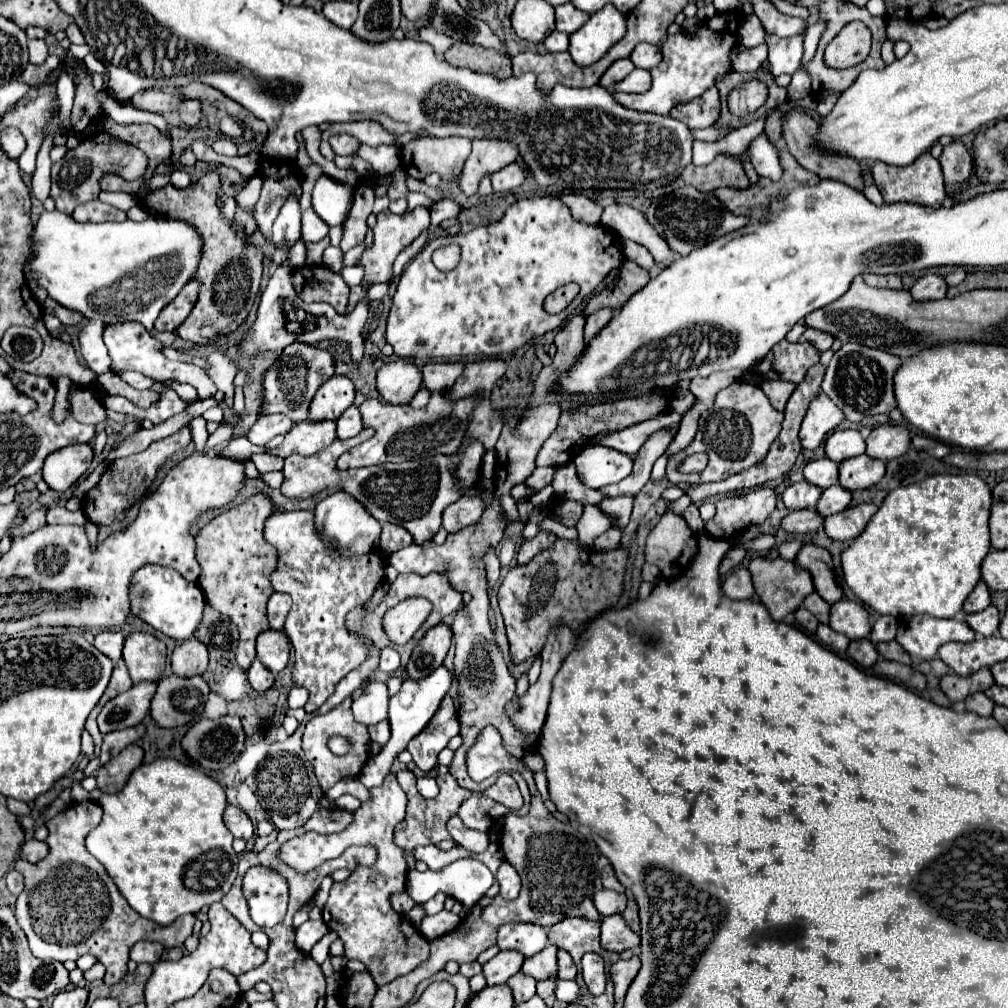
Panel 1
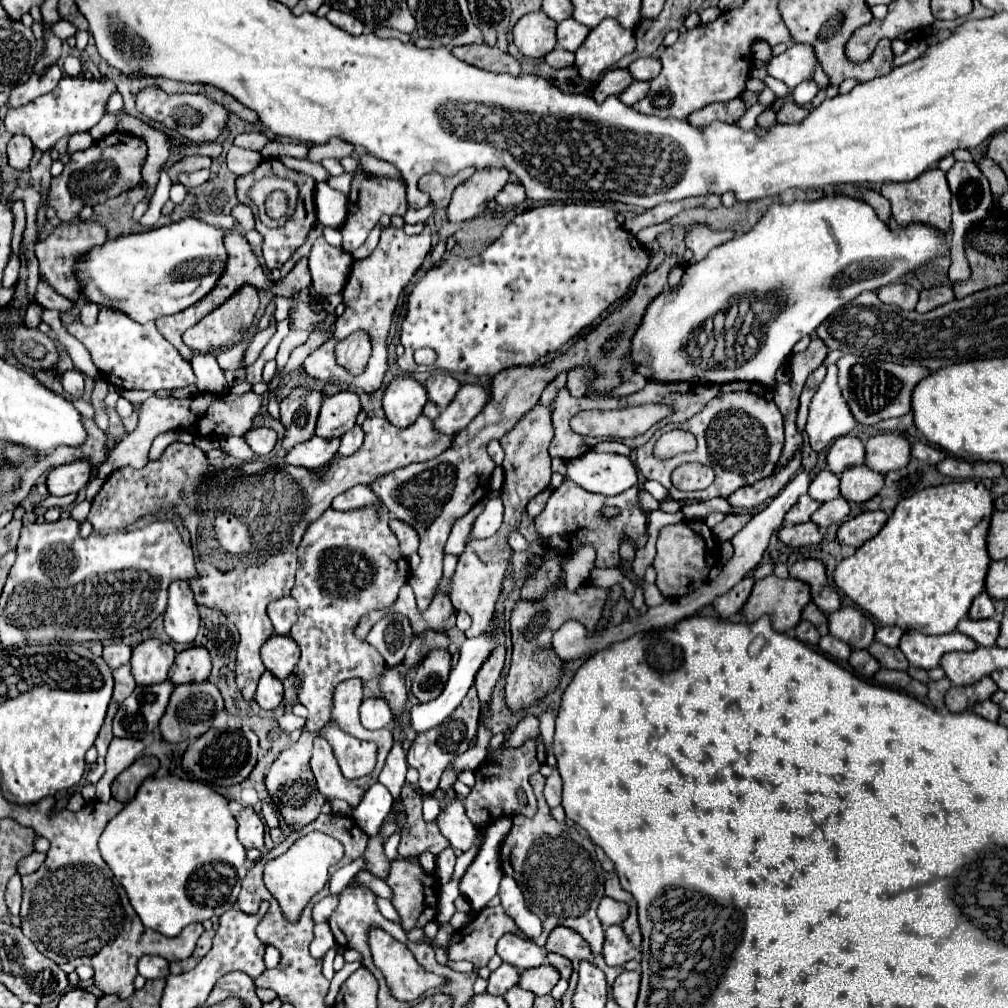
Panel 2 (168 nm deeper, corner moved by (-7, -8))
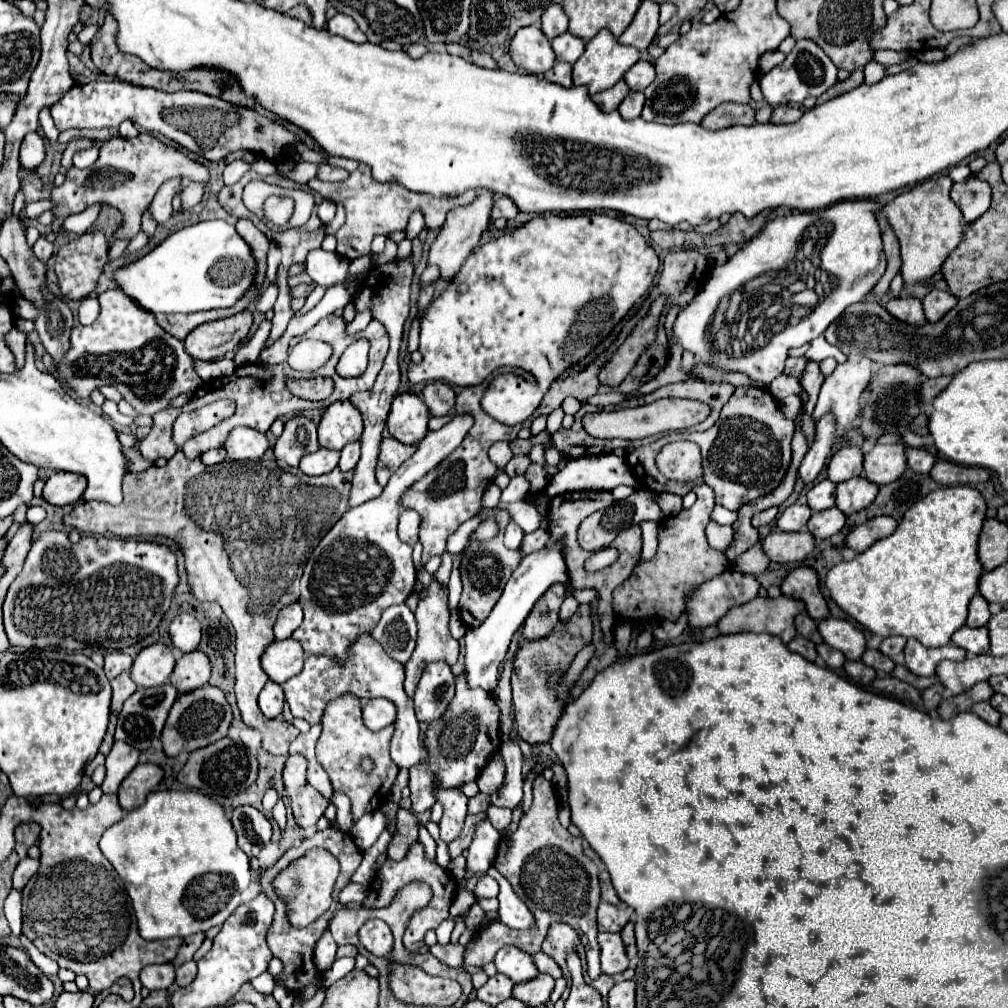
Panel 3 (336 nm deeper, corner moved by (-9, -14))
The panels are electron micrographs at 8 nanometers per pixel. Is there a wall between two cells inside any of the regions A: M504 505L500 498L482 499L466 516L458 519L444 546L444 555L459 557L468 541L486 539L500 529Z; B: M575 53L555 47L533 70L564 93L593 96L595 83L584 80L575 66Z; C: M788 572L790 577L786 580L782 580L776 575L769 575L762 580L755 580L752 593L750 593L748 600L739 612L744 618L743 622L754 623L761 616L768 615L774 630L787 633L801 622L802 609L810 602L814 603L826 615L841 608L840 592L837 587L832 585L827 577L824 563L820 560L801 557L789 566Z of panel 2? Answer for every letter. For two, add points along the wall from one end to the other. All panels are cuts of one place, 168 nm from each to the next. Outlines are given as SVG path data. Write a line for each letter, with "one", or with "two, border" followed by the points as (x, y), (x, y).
A: two, border (486, 500), (483, 509), (473, 520), (474, 522), (469, 529), (469, 540)
B: two, border (542, 60), (556, 68), (572, 65)
C: two, border (790, 577), (801, 580), (809, 588), (811, 601)

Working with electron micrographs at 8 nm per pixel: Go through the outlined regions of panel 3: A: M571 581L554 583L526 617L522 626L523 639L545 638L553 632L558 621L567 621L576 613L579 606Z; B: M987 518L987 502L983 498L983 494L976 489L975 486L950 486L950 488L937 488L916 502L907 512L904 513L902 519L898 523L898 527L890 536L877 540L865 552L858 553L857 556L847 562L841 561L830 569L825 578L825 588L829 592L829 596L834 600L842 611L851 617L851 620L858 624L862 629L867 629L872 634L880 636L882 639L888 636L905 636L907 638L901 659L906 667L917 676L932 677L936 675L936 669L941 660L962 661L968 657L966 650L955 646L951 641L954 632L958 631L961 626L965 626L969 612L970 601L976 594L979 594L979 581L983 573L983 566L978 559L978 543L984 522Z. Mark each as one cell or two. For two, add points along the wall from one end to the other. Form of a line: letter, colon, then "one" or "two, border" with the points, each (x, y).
A: two, border (565, 583), (566, 590), (558, 611), (560, 619)
B: two, border (907, 639), (913, 637), (927, 647), (943, 645), (951, 641)

